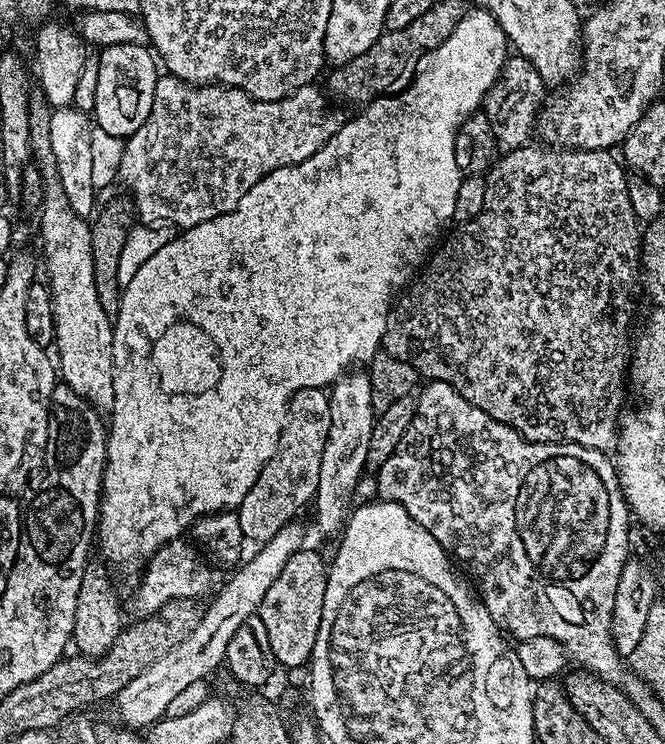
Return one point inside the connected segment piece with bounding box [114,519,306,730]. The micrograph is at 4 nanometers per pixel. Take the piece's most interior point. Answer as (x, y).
(141, 703)

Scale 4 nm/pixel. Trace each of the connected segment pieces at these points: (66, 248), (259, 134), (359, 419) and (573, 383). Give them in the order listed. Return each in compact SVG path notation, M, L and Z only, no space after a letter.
M43 95L28 97L28 121L30 122L30 146L34 153L34 163L44 182L44 197L40 199L40 244L44 247L42 268L48 271L46 283L52 296L54 316L55 355L58 357L58 376L74 390L86 403L91 404L101 414L111 413L114 406L114 374L112 373L112 326L113 317L102 310L98 302L98 286L94 286L94 258L90 254L89 221L70 210L66 194L62 194L62 184L58 178L58 168L54 162L54 150L50 150L50 118L53 107Z
M161 75L156 82L154 102L150 106L150 114L146 118L146 122L142 122L142 126L138 130L134 130L134 134L124 140L124 153L120 159L118 180L119 183L122 182L128 187L129 193L127 192L127 195L134 205L135 215L139 219L141 216L144 219L141 221L148 226L177 224L177 229L180 230L193 228L210 218L218 218L222 214L233 212L234 209L240 207L242 194L246 194L246 190L250 190L250 186L254 186L262 178L266 178L266 174L310 158L343 126L346 119L345 113L342 114L338 109L331 108L328 105L330 103L329 97L321 89L320 93L316 87L315 83L307 84L298 90L294 90L290 95L281 100L254 100L241 91L240 88L226 88L219 84L197 86L195 84L187 84L185 80L179 80L176 76Z
M352 370L331 385L330 434L326 450L322 450L322 466L318 470L318 486L314 497L316 528L324 536L335 537L343 529L353 507L352 495L368 466L368 447L374 423L370 402L370 378L367 371Z
M525 146L503 153L488 169L484 181L486 202L482 202L482 214L473 220L463 221L459 225L460 229L431 253L422 271L403 293L405 296L401 295L393 303L388 313L382 348L398 358L398 362L410 362L410 366L414 366L421 377L429 381L446 382L475 408L490 414L490 418L500 424L516 429L531 443L577 444L607 453L616 447L618 425L622 420L620 407L624 404L626 365L630 360L628 327L636 312L636 271L639 273L642 268L642 234L636 230L638 221L631 209L630 198L627 197L626 172L619 159L611 160L608 157L611 155L604 150L587 152L584 148L532 147Z

